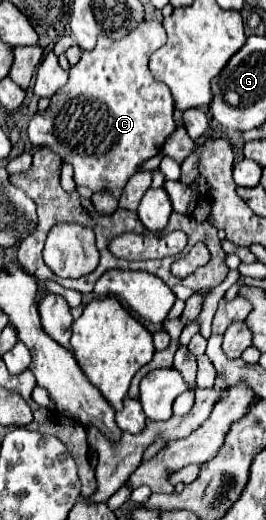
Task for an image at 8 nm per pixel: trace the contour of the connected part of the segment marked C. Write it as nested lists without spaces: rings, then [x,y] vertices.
[[[141,20],[137,28],[133,28],[125,38],[113,42],[107,36],[97,40],[95,50],[83,52],[81,60],[69,70],[69,80],[59,92],[53,94],[51,104],[45,112],[37,112],[27,128],[29,142],[33,148],[51,148],[61,160],[69,162],[75,170],[75,184],[87,186],[93,192],[109,190],[115,198],[123,190],[123,184],[139,172],[141,164],[149,158],[157,156],[167,140],[167,136],[175,130],[173,122],[173,98],[169,88],[163,82],[157,82],[149,68],[149,56],[165,44],[165,30],[159,20]]]

